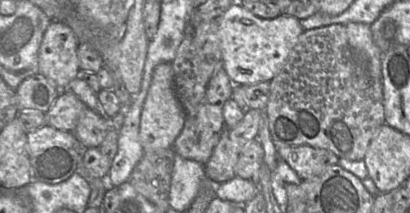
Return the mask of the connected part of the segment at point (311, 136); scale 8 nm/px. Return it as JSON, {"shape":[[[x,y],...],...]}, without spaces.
{"shape":[[[332,24],[303,31],[283,68],[269,83],[265,112],[276,150],[281,146],[308,145],[329,150],[339,158],[359,161],[364,159],[376,131],[385,124],[382,80],[372,79],[366,62],[351,49],[345,25]]]}

